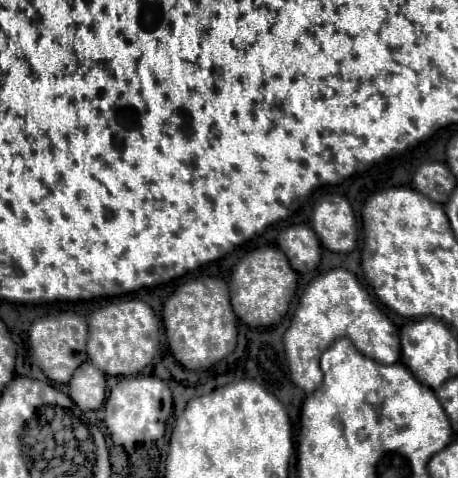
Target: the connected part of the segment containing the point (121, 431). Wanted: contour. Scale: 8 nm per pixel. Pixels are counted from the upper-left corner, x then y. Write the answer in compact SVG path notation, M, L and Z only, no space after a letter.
M154 374L123 377L106 398L104 404L104 424L112 440L120 446L154 442L164 436L166 420L172 414L172 394L170 388Z

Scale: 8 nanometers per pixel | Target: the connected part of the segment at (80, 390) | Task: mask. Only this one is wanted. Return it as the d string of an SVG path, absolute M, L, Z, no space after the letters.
M84 362L76 370L68 386L70 398L80 410L96 410L106 398L106 376L90 362Z

